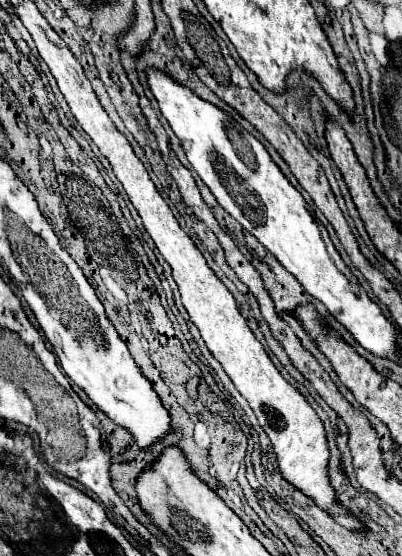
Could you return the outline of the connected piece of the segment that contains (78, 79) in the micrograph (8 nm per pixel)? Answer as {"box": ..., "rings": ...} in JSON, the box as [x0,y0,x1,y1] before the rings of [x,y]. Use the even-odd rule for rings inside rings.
{"box":[25,21,365,531],"rings":[[[43,21],[43,25],[25,25],[25,27],[31,33],[37,49],[39,49],[41,59],[47,63],[49,71],[53,73],[53,77],[59,85],[59,91],[63,93],[73,117],[77,119],[81,129],[93,139],[93,143],[99,147],[101,155],[107,157],[107,161],[111,163],[115,177],[121,181],[121,185],[127,191],[133,207],[137,209],[139,217],[143,219],[145,231],[151,235],[151,239],[157,245],[163,259],[171,265],[173,279],[179,285],[183,307],[187,309],[191,321],[199,329],[207,349],[223,365],[225,373],[231,377],[237,391],[249,401],[249,405],[255,411],[261,427],[269,435],[269,439],[273,443],[273,451],[277,455],[281,475],[291,485],[295,485],[299,491],[309,495],[321,509],[329,511],[335,517],[335,521],[339,521],[343,527],[363,531],[365,527],[355,517],[351,517],[345,507],[337,505],[335,491],[329,485],[329,479],[327,479],[329,449],[327,449],[323,421],[317,417],[317,413],[307,403],[307,399],[295,387],[291,387],[283,379],[283,375],[277,371],[277,367],[271,363],[263,345],[255,339],[247,321],[239,313],[231,291],[217,279],[217,275],[209,269],[209,265],[207,265],[205,257],[201,255],[201,251],[197,249],[197,245],[179,227],[179,223],[173,217],[169,205],[165,203],[165,199],[157,191],[155,183],[149,179],[149,173],[147,173],[145,165],[137,159],[137,155],[135,155],[133,147],[129,145],[127,137],[117,131],[117,127],[109,119],[107,111],[101,107],[97,95],[91,89],[91,83],[87,81],[85,73],[79,65],[79,61],[69,51],[65,41],[45,21]]]}

